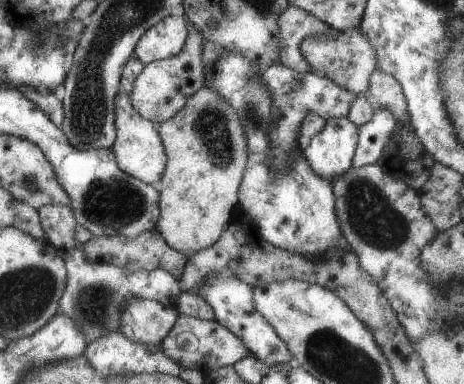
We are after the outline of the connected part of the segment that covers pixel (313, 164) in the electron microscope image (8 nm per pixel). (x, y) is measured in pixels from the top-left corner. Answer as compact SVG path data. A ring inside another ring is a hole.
M335 117L325 121L324 128L310 138L310 143L301 152L311 170L331 184L350 167L357 141L358 128L346 117Z

